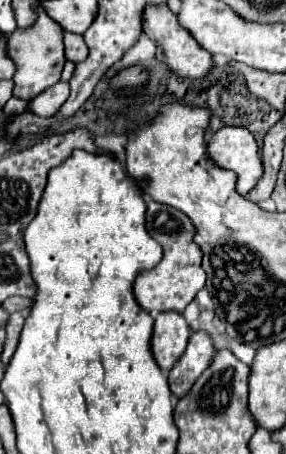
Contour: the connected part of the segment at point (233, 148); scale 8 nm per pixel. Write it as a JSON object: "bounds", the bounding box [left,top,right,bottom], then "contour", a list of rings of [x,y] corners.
{"bounds":[208,128,264,196],"contour":[[[220,128],[208,142],[208,156],[220,168],[228,168],[238,174],[236,192],[242,196],[246,196],[262,178],[264,166],[258,154],[258,142],[246,128]]]}

